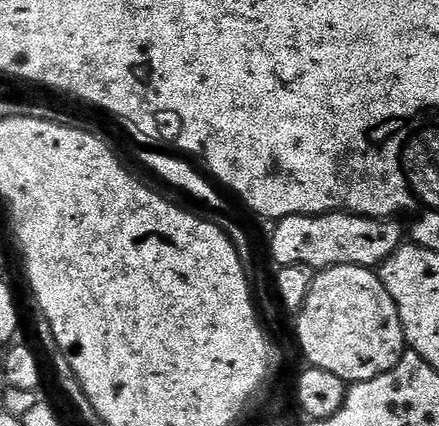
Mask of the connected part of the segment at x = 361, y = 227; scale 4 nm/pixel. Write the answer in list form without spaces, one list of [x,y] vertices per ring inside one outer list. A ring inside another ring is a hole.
[[[324,212],[320,216],[287,216],[277,220],[277,229],[272,236],[267,237],[266,244],[272,251],[273,265],[281,268],[305,264],[317,270],[334,266],[362,266],[375,269],[389,260],[405,239],[405,229],[403,232],[396,223],[397,221],[392,218],[376,220],[373,216],[356,216],[353,212]]]

